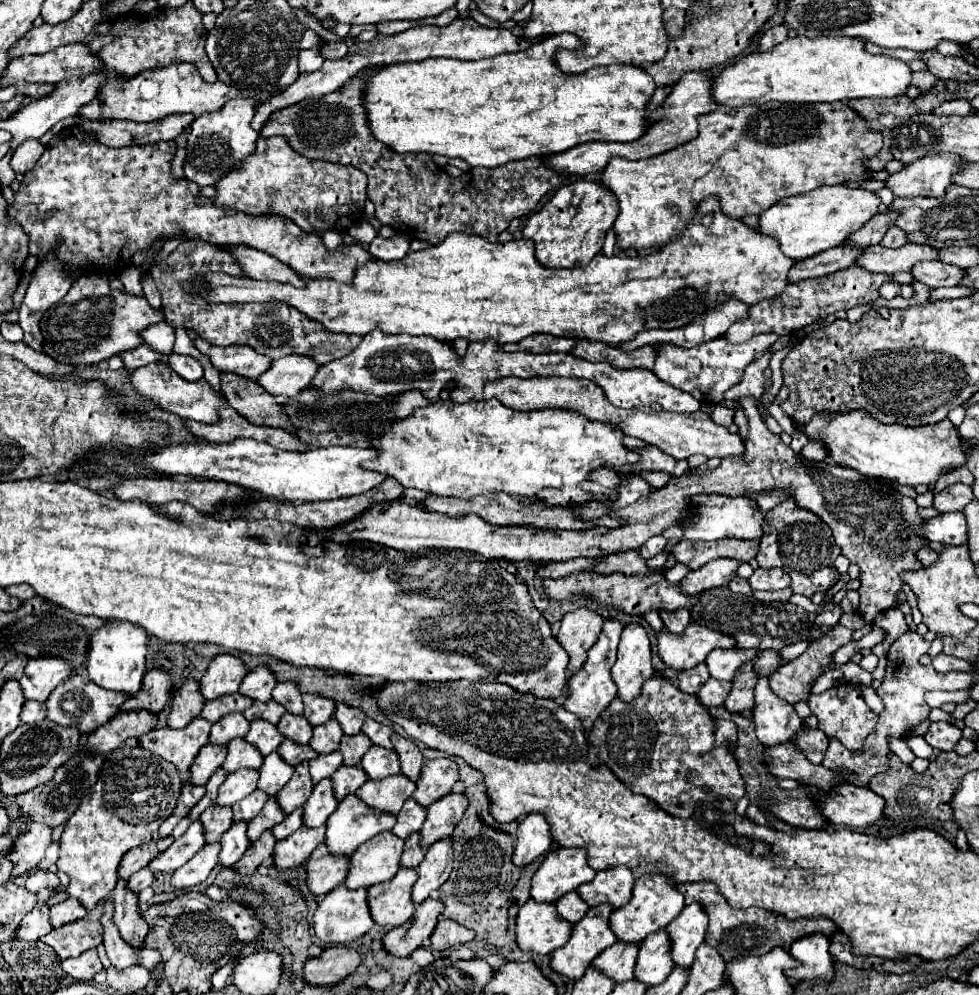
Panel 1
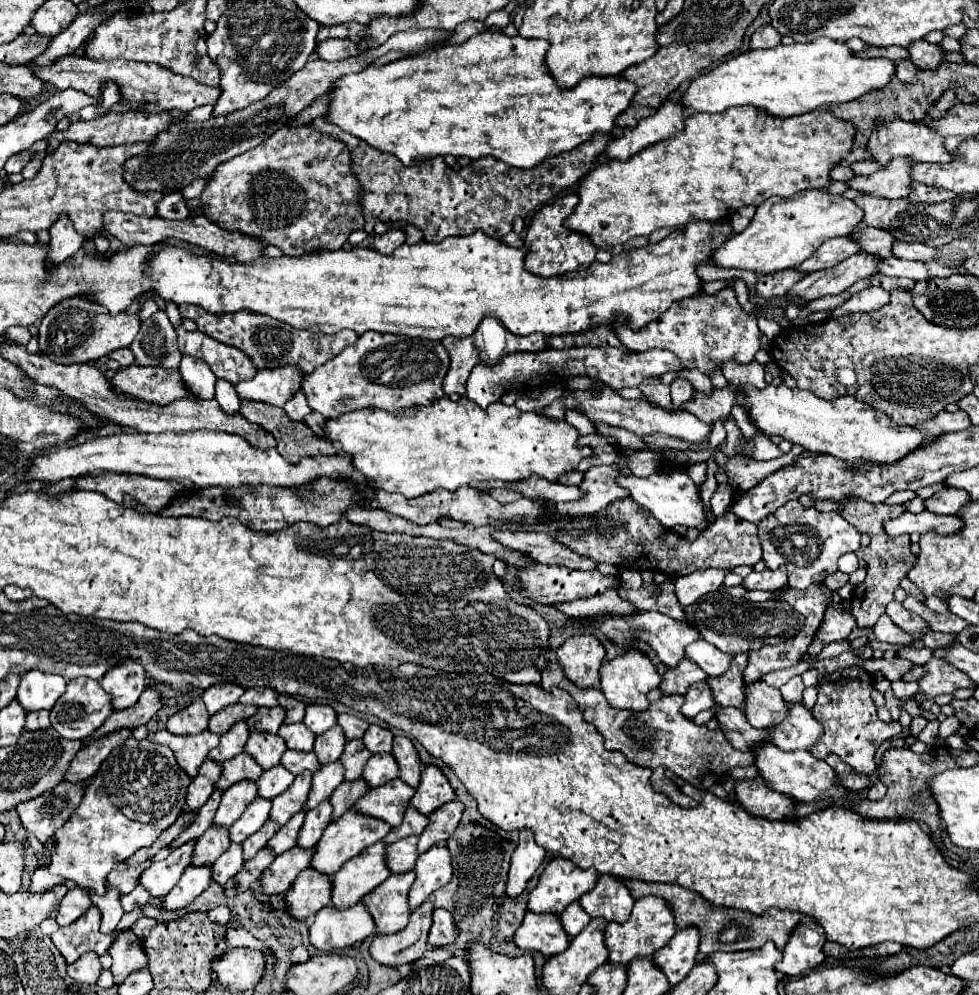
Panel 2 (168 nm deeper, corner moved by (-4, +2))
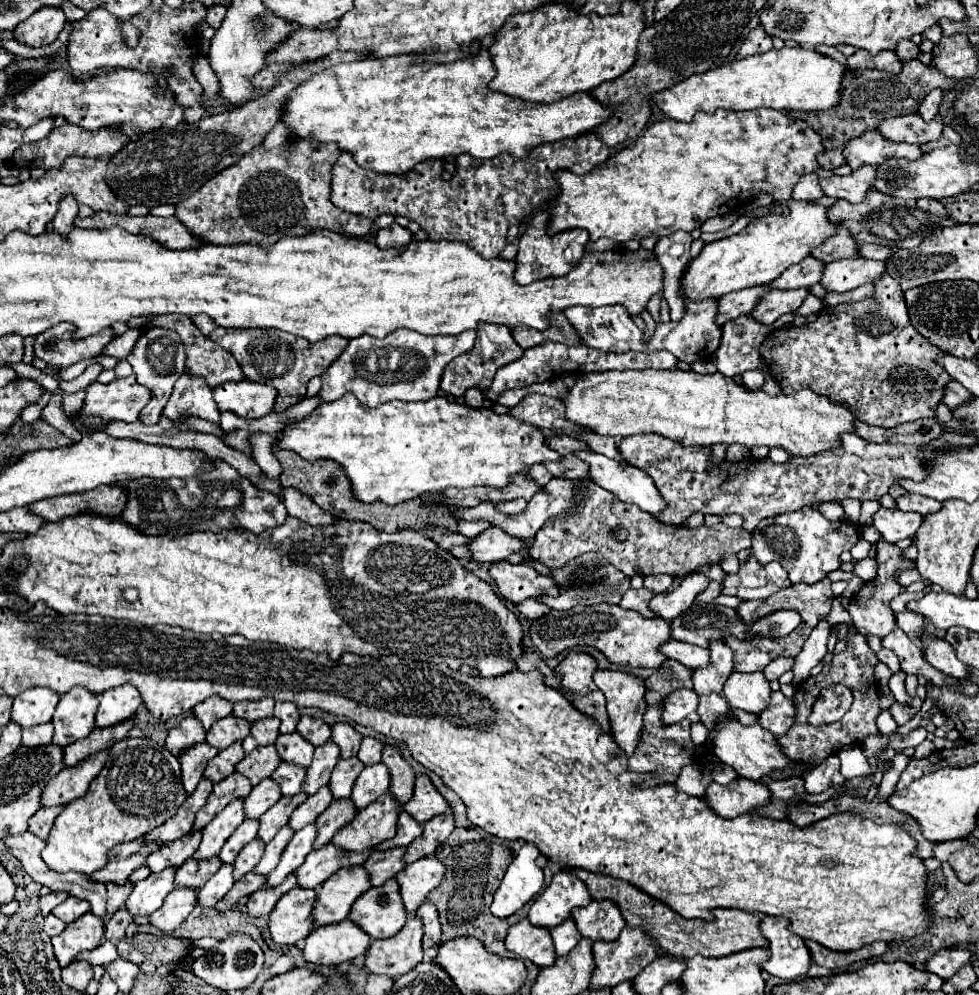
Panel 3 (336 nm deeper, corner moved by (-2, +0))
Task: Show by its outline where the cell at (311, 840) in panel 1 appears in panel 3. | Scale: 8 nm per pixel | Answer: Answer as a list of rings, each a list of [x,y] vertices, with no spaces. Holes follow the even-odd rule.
[[[288,875],[288,879],[280,885],[280,887],[264,887],[264,889],[258,889],[254,895],[248,897],[248,903],[246,903],[246,913],[250,917],[264,917],[264,915],[270,915],[276,901],[288,893],[290,889],[296,887],[296,879],[294,875]]]

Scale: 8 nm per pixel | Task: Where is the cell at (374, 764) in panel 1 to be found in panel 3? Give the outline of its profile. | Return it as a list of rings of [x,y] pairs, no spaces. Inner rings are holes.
[[[384,763],[364,767],[364,771],[358,775],[354,783],[350,799],[356,805],[356,809],[360,811],[366,805],[370,805],[372,801],[376,801],[380,795],[384,795],[388,791],[388,785],[390,785],[390,773],[386,771]]]

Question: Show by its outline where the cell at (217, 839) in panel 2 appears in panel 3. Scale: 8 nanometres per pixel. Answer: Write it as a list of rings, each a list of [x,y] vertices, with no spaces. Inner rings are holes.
[[[218,857],[206,859],[198,863],[196,859],[188,859],[174,877],[176,887],[188,887],[188,889],[200,889],[222,865],[218,863]]]

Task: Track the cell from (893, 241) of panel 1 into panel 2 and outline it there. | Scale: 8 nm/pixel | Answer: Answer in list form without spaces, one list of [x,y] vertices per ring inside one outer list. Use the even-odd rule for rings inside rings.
[[[856,227],[852,237],[860,237],[860,249],[866,253],[876,253],[884,259],[892,257],[892,245],[896,241],[896,237],[892,237],[892,233],[886,233],[884,229],[876,229],[876,227]]]

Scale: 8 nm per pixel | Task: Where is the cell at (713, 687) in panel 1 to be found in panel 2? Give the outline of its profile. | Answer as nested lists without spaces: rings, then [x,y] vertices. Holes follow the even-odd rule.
[[[700,681],[700,683],[692,685],[684,697],[686,697],[686,701],[682,705],[682,713],[686,717],[696,717],[700,711],[710,709],[714,705],[712,687],[706,681]]]

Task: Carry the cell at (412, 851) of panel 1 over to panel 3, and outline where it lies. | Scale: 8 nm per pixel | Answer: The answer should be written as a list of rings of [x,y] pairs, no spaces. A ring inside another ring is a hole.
[[[396,847],[396,849],[390,849],[390,851],[374,851],[368,861],[362,865],[370,877],[370,883],[372,887],[378,887],[382,885],[386,879],[392,879],[398,875],[398,871],[402,871],[406,865],[404,865],[404,849],[402,847]]]

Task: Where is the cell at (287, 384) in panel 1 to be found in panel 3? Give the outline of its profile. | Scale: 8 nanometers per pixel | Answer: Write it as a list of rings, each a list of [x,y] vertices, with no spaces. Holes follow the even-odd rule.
[[[246,379],[238,381],[238,383],[234,383],[234,381],[222,383],[212,389],[212,395],[214,395],[214,401],[216,401],[220,413],[230,411],[242,419],[260,419],[270,413],[270,407],[274,407],[274,387],[266,387],[264,383],[250,383]]]

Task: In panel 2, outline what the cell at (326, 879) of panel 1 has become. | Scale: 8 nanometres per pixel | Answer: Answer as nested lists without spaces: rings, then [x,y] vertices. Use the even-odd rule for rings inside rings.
[[[312,867],[304,869],[286,891],[286,903],[294,917],[308,919],[332,901],[332,879]]]

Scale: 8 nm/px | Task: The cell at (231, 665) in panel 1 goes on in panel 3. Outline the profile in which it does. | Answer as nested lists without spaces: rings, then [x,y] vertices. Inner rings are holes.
[[[214,695],[214,697],[198,703],[192,713],[194,713],[196,719],[200,719],[202,727],[204,727],[206,731],[210,731],[210,727],[212,727],[218,719],[224,719],[224,717],[228,717],[228,715],[232,713],[232,703],[226,703],[226,701],[218,699],[218,697]]]

